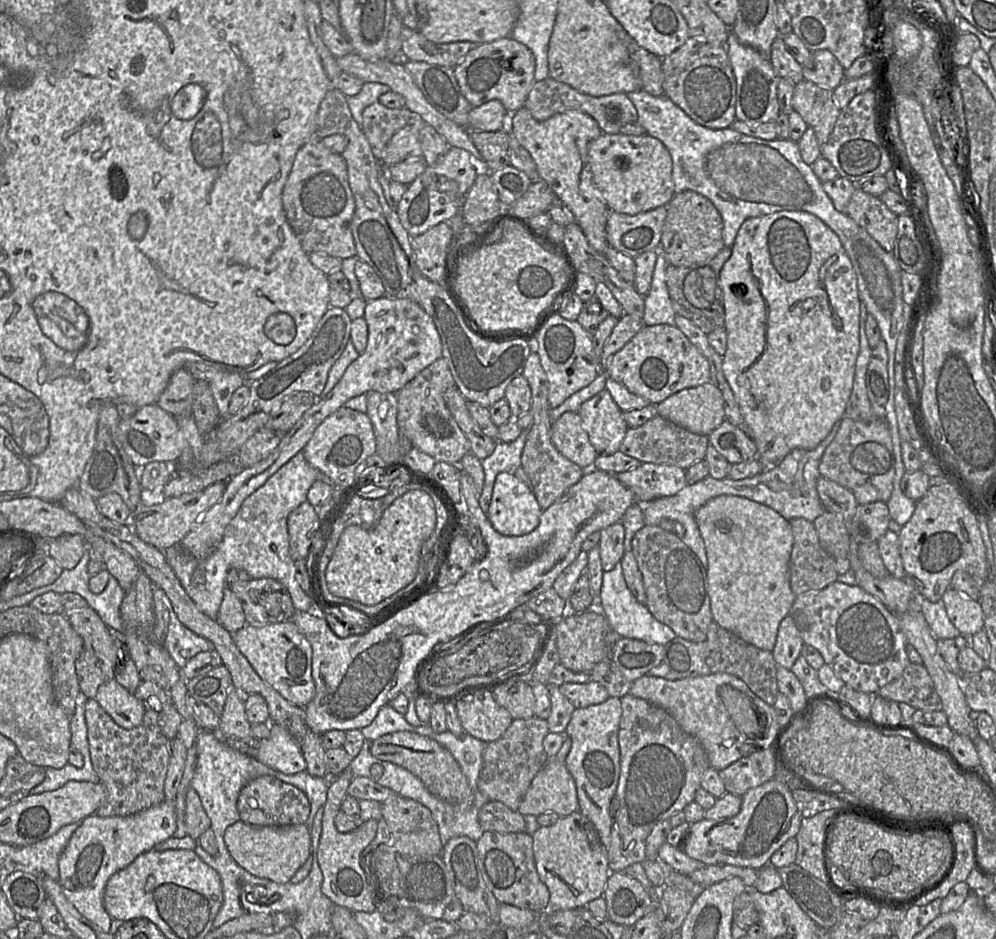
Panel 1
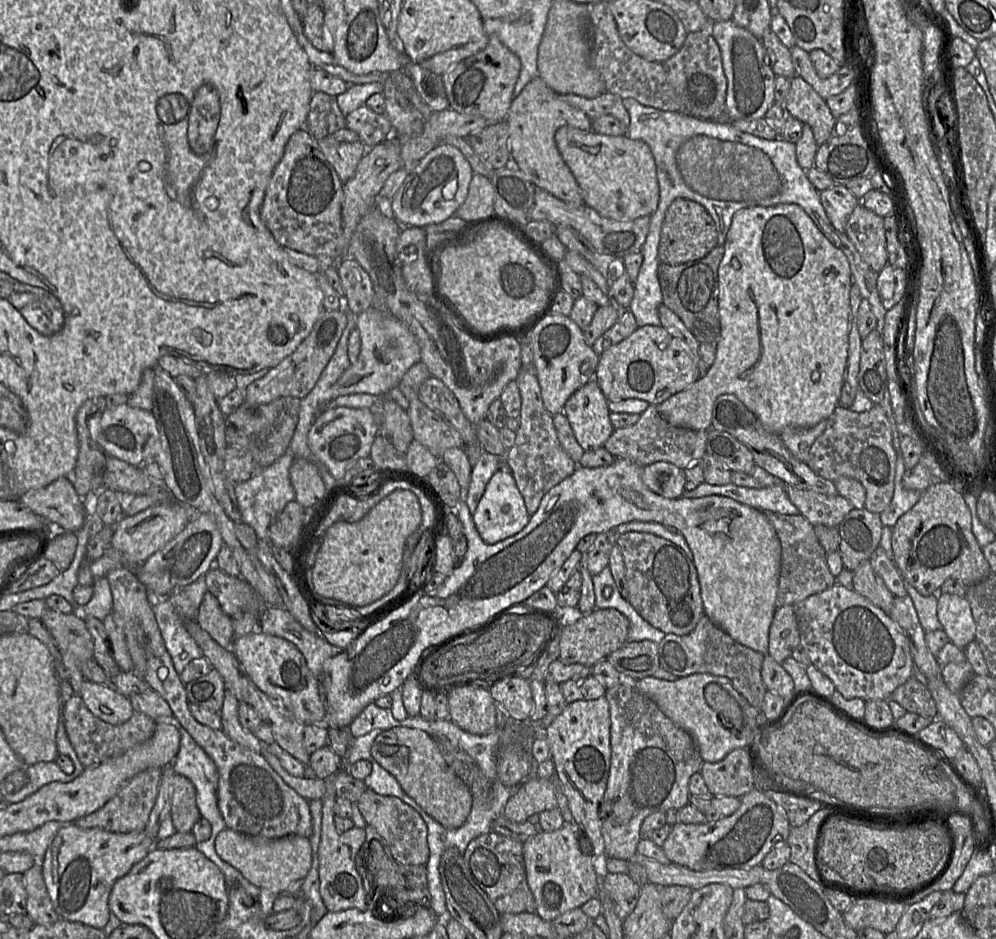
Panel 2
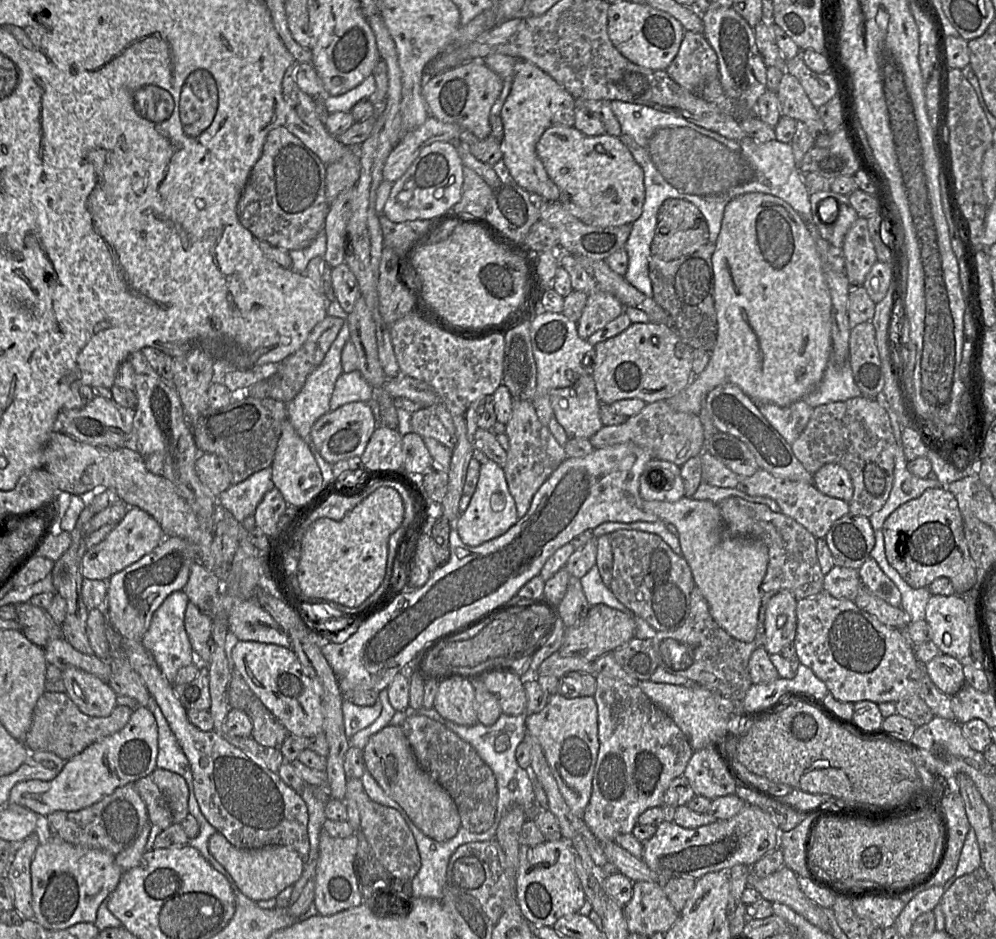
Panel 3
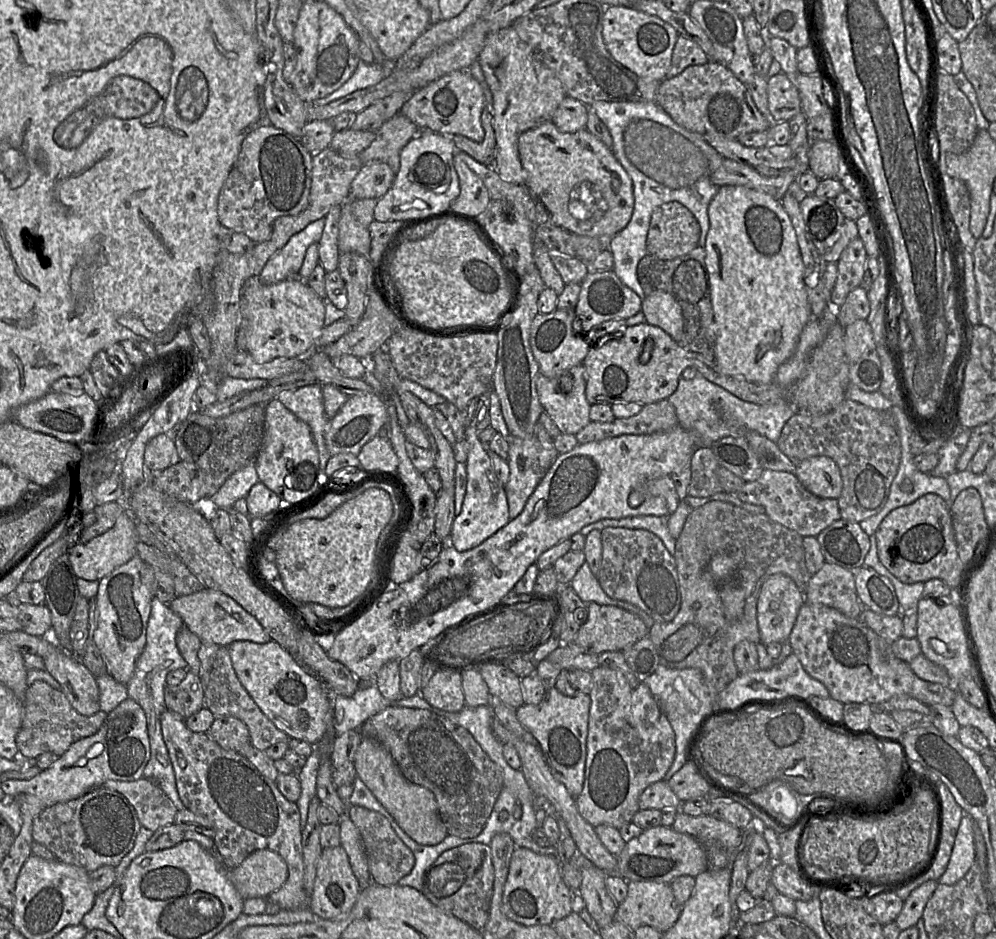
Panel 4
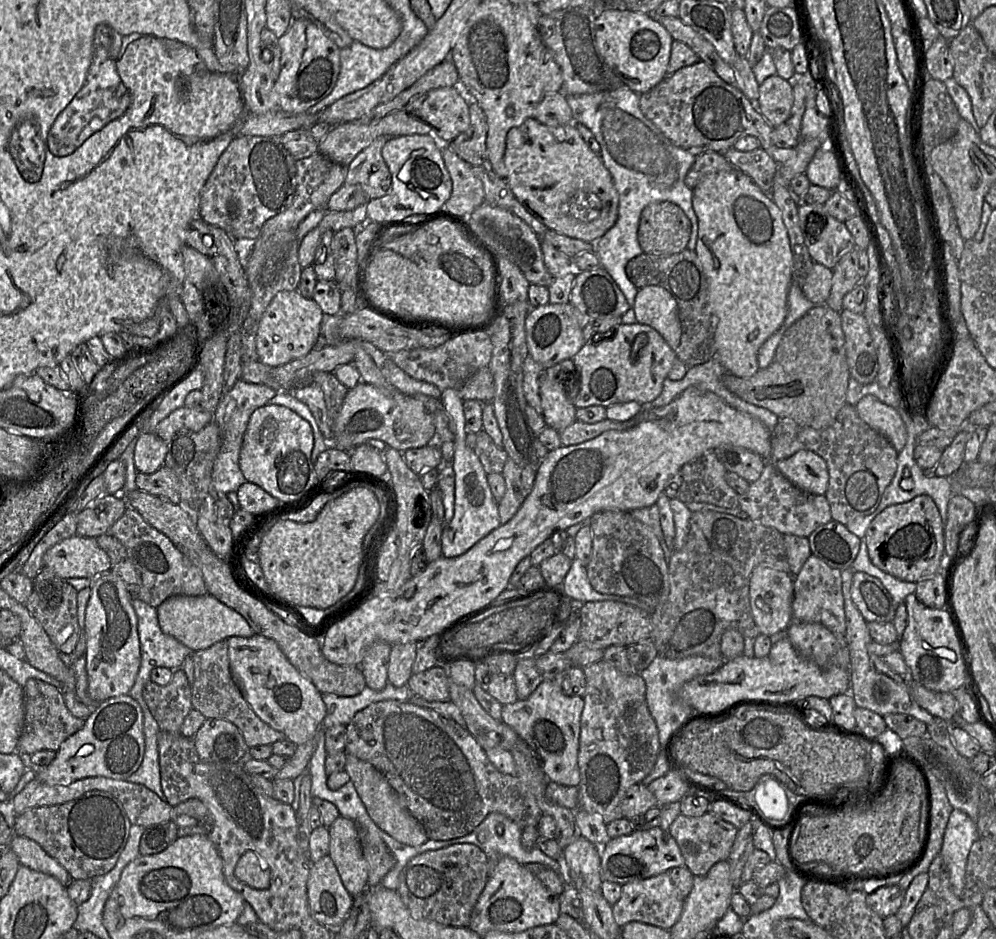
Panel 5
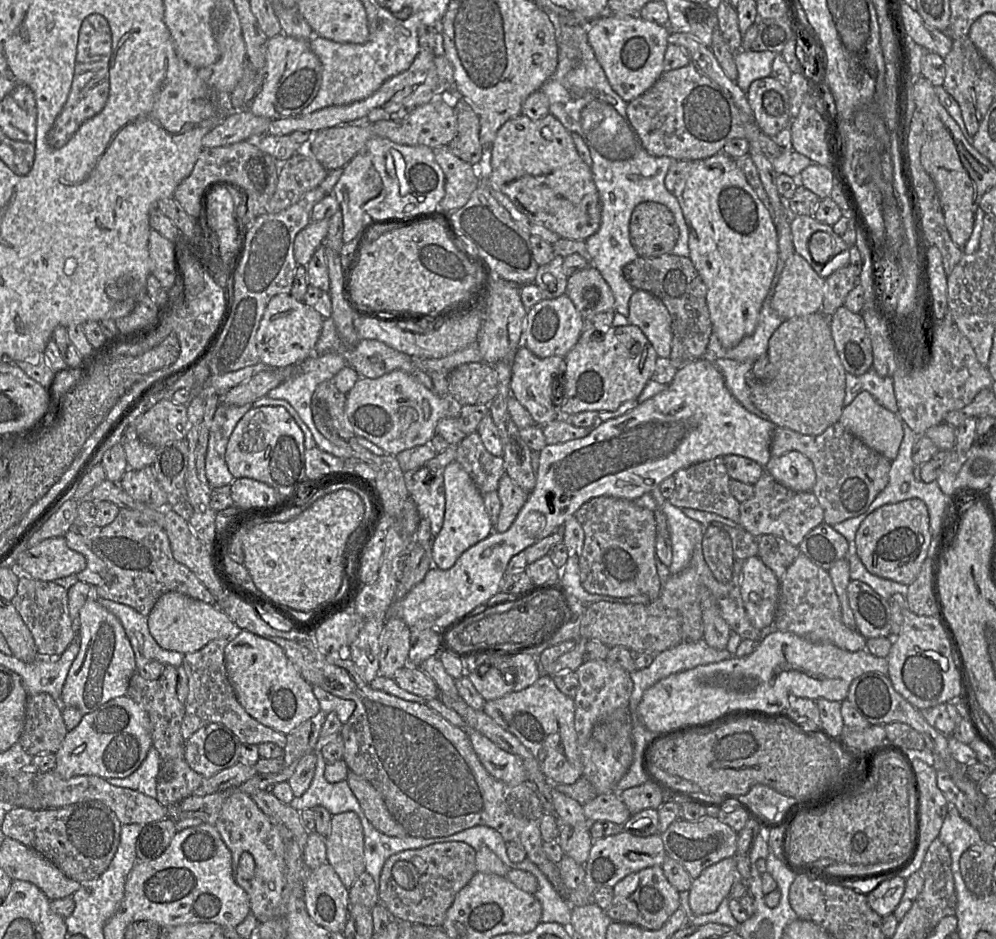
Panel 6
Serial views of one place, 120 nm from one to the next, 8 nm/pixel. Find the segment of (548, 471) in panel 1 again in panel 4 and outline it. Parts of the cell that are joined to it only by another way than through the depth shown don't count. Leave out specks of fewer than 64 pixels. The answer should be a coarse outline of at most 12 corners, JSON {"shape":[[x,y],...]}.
{"shape":[[509,435],[509,517],[516,518],[560,455]]}

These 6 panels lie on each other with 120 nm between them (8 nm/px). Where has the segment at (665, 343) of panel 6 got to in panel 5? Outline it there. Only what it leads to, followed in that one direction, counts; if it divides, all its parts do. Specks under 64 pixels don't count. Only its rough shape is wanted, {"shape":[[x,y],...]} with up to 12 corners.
{"shape":[[639,289],[638,324],[673,350],[681,341],[679,310],[667,290]]}

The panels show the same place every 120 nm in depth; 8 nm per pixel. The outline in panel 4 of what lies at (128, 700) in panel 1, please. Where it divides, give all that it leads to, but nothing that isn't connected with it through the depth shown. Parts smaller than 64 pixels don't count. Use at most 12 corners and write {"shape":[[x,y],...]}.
{"shape":[[58,646],[45,670],[79,714],[100,711],[96,677]]}

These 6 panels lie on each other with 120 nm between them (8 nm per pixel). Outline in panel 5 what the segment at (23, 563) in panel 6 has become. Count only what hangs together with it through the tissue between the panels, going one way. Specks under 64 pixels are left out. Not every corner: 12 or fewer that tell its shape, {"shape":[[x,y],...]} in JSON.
{"shape":[[96,538],[51,547],[43,567],[63,579],[95,578],[111,560]]}

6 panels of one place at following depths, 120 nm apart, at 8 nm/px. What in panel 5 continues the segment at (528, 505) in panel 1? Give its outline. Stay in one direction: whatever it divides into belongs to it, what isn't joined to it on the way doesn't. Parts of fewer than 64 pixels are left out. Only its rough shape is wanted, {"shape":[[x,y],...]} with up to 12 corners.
{"shape":[[441,392],[456,426],[454,516],[442,556],[467,552],[501,525],[498,502],[466,445],[463,400]]}

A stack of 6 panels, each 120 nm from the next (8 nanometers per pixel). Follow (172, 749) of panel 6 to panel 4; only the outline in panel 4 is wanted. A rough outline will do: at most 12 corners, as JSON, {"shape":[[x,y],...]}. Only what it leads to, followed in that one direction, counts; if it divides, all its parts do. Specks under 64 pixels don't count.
{"shape":[[200,677],[164,690],[165,708],[186,719],[204,707]]}

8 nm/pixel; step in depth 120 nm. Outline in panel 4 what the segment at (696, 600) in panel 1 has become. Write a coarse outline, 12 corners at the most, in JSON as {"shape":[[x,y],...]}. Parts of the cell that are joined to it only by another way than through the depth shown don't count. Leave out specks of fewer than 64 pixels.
{"shape":[[645,529],[601,530],[597,580],[655,622],[681,596],[674,557]]}

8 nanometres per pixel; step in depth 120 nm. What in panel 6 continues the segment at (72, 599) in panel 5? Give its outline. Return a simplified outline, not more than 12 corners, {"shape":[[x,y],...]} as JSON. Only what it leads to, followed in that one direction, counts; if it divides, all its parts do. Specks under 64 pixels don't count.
{"shape":[[20,575],[11,602],[39,657],[74,639],[67,590]]}

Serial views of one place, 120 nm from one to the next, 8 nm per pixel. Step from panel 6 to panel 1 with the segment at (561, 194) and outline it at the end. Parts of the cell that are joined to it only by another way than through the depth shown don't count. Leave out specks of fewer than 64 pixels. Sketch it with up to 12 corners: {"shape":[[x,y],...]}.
{"shape":[[602,133],[588,147],[610,211],[675,196],[672,158],[648,135]]}

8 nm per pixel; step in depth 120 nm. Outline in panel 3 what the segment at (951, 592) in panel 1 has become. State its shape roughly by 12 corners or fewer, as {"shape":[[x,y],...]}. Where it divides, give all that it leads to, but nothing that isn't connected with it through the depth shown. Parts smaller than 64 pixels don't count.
{"shape":[[931,595],[925,609],[929,639],[962,665],[971,656],[967,603]]}

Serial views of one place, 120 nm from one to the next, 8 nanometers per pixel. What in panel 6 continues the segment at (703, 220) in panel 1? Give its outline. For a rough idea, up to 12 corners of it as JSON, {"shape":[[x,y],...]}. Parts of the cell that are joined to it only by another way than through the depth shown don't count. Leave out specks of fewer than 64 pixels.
{"shape":[[642,202],[629,235],[639,257],[672,252],[679,230],[666,206]]}

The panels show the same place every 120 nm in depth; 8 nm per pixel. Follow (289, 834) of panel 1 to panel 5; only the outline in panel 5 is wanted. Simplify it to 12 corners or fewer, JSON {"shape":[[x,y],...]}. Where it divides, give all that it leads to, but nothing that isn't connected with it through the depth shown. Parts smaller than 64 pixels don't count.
{"shape":[[254,851],[239,858],[235,876],[255,889],[270,886],[267,862]]}

